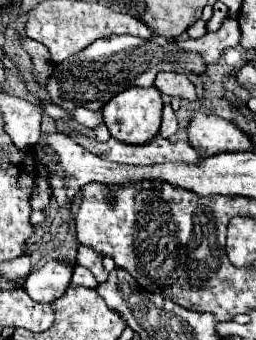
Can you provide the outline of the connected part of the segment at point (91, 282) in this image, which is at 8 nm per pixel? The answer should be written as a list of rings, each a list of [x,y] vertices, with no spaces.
[[[75,266],[75,272],[73,272],[73,284],[81,284],[81,286],[89,286],[89,288],[95,288],[97,286],[97,280],[91,276],[91,272],[83,266]]]

